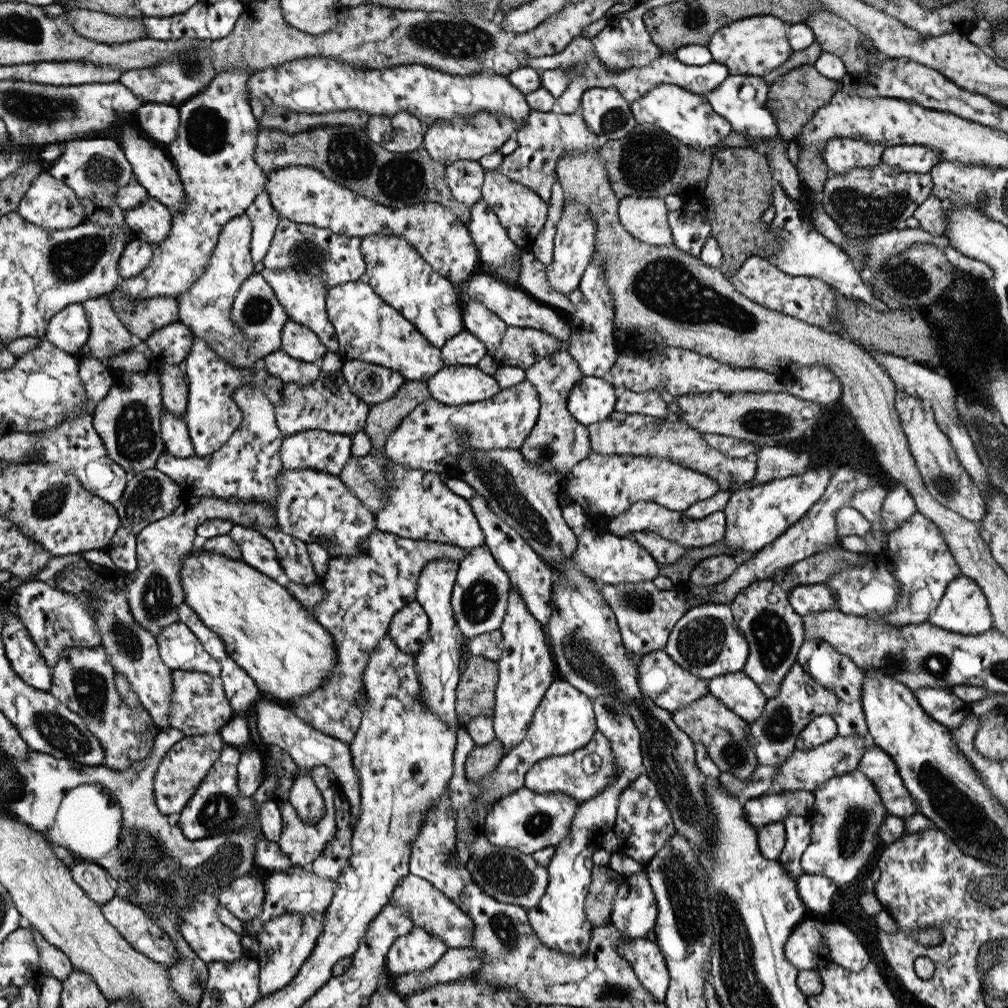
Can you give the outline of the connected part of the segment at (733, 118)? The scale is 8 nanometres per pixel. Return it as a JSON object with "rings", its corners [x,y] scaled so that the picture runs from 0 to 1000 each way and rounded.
{"rings":[[[722,74],[718,83],[701,91],[699,96],[706,109],[725,123],[725,129],[739,133],[743,139],[769,139],[773,129],[769,117],[759,106],[763,83],[754,75]]]}

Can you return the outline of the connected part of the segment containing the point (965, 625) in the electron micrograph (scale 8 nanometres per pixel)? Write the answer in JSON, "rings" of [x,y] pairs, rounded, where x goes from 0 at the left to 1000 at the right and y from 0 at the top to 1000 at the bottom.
{"rings":[[[956,570],[941,577],[921,616],[925,621],[955,630],[986,624],[977,589],[966,575]]]}

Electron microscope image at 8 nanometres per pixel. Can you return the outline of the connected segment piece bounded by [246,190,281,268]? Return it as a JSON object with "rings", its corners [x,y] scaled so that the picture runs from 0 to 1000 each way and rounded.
{"rings":[[[264,188],[251,200],[244,214],[251,222],[251,256],[253,264],[256,266],[267,248],[279,216],[270,205]]]}

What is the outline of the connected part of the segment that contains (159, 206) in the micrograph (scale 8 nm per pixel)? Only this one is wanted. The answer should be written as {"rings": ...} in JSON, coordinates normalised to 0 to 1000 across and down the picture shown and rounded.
{"rings":[[[147,194],[137,205],[123,210],[132,236],[159,244],[171,230],[172,212],[163,201]]]}

